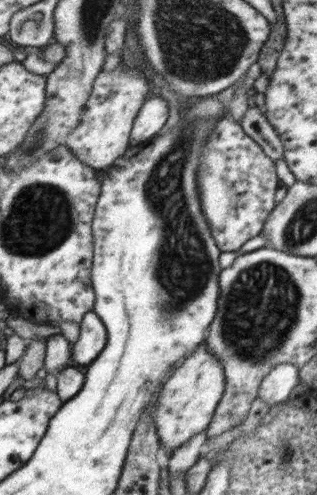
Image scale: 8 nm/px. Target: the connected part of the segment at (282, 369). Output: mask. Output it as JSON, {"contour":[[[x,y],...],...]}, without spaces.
{"contour":[[[279,363],[262,380],[259,398],[269,405],[286,402],[290,391],[296,387],[299,368],[291,363]]]}

